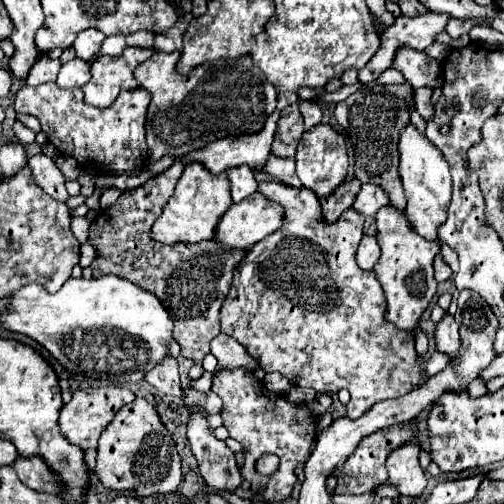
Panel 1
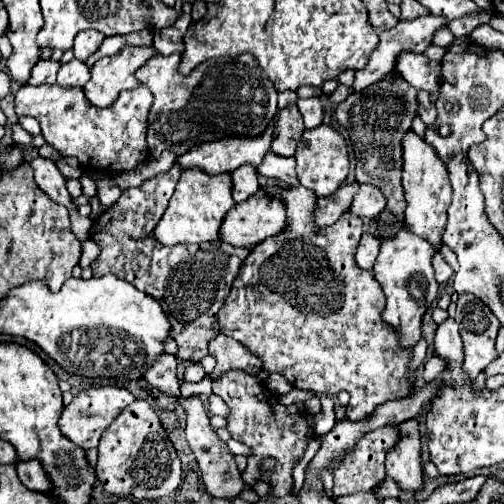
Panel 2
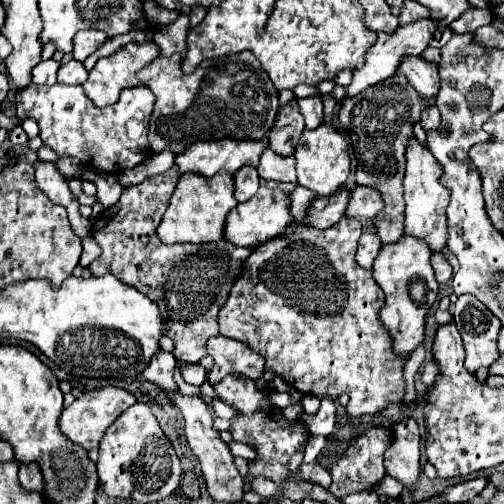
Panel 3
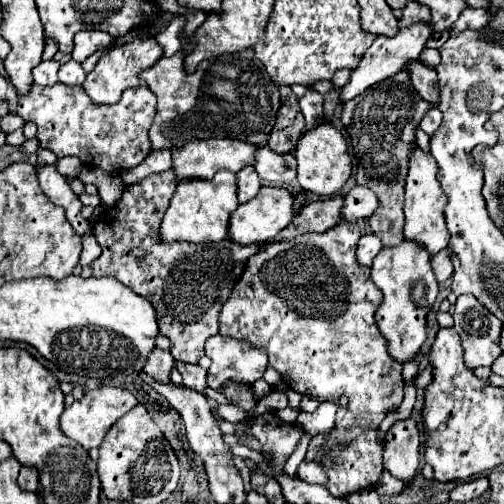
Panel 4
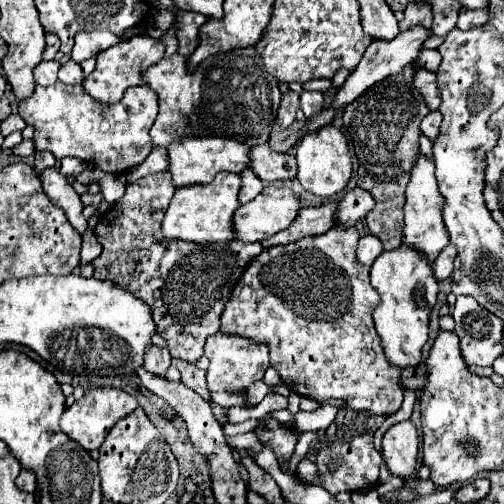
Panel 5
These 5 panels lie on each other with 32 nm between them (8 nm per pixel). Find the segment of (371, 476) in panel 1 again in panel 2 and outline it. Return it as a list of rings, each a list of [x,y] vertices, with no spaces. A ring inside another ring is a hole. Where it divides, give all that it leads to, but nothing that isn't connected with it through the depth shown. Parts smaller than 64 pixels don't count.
[[[396,426],[376,428],[376,430],[368,432],[368,436],[362,436],[356,442],[356,448],[352,448],[352,452],[348,452],[348,456],[344,456],[344,460],[340,460],[336,464],[336,468],[332,470],[332,474],[334,474],[332,494],[334,496],[346,496],[346,494],[354,494],[354,492],[370,492],[370,490],[374,490],[376,484],[380,484],[386,478],[384,454],[392,448],[392,444],[396,444],[398,436],[400,434],[398,434]]]

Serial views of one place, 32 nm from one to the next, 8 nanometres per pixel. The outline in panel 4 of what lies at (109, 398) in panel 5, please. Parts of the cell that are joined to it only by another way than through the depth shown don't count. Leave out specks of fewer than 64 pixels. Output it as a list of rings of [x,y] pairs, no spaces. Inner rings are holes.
[[[102,386],[102,388],[96,388],[96,390],[86,392],[80,400],[76,400],[70,408],[66,408],[64,414],[60,416],[60,428],[62,428],[62,432],[68,438],[76,440],[86,450],[92,450],[92,448],[98,448],[100,446],[100,442],[104,440],[104,436],[110,430],[110,426],[120,416],[124,416],[128,410],[132,410],[136,404],[138,404],[138,400],[128,390],[112,388],[112,386]]]

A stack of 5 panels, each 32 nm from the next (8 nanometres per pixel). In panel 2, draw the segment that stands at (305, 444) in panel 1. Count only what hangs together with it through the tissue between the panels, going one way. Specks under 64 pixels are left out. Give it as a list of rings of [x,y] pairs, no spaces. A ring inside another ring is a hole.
[[[232,370],[226,372],[222,378],[218,378],[214,384],[214,394],[218,394],[232,414],[228,416],[228,430],[234,440],[246,444],[252,448],[254,456],[248,458],[248,468],[242,474],[244,482],[254,486],[256,480],[264,478],[266,482],[272,484],[272,498],[284,498],[288,496],[292,488],[292,468],[298,458],[302,458],[308,442],[314,438],[314,432],[310,428],[308,412],[296,412],[288,414],[288,408],[278,404],[274,394],[268,394],[262,386],[252,386],[252,378],[246,372]],[[264,458],[274,458],[276,466],[270,470],[262,470],[262,460]]]

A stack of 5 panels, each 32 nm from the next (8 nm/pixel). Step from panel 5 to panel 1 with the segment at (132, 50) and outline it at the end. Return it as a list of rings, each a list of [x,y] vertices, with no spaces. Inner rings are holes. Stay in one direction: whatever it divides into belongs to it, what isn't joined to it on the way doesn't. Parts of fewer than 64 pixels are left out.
[[[126,48],[120,56],[98,58],[90,66],[90,82],[82,88],[86,102],[96,108],[106,108],[116,100],[120,90],[134,90],[138,86],[134,70],[152,54],[152,48]]]

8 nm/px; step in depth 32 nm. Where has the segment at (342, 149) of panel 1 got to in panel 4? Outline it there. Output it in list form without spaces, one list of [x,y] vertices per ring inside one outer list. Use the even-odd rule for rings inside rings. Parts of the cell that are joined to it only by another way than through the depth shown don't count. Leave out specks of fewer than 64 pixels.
[[[320,124],[312,130],[306,130],[296,146],[294,152],[298,160],[298,182],[304,190],[318,194],[318,196],[334,196],[342,190],[342,186],[348,182],[352,172],[352,160],[348,154],[348,144],[340,130],[336,130],[332,124]]]

